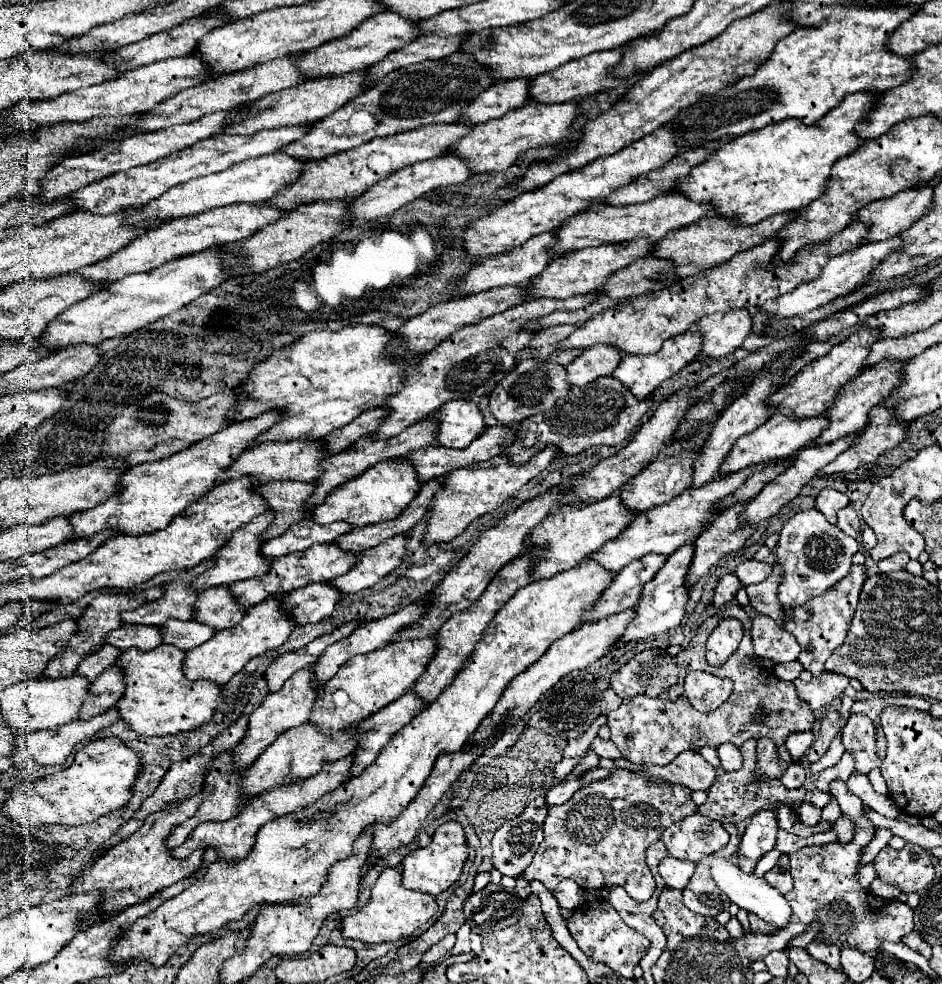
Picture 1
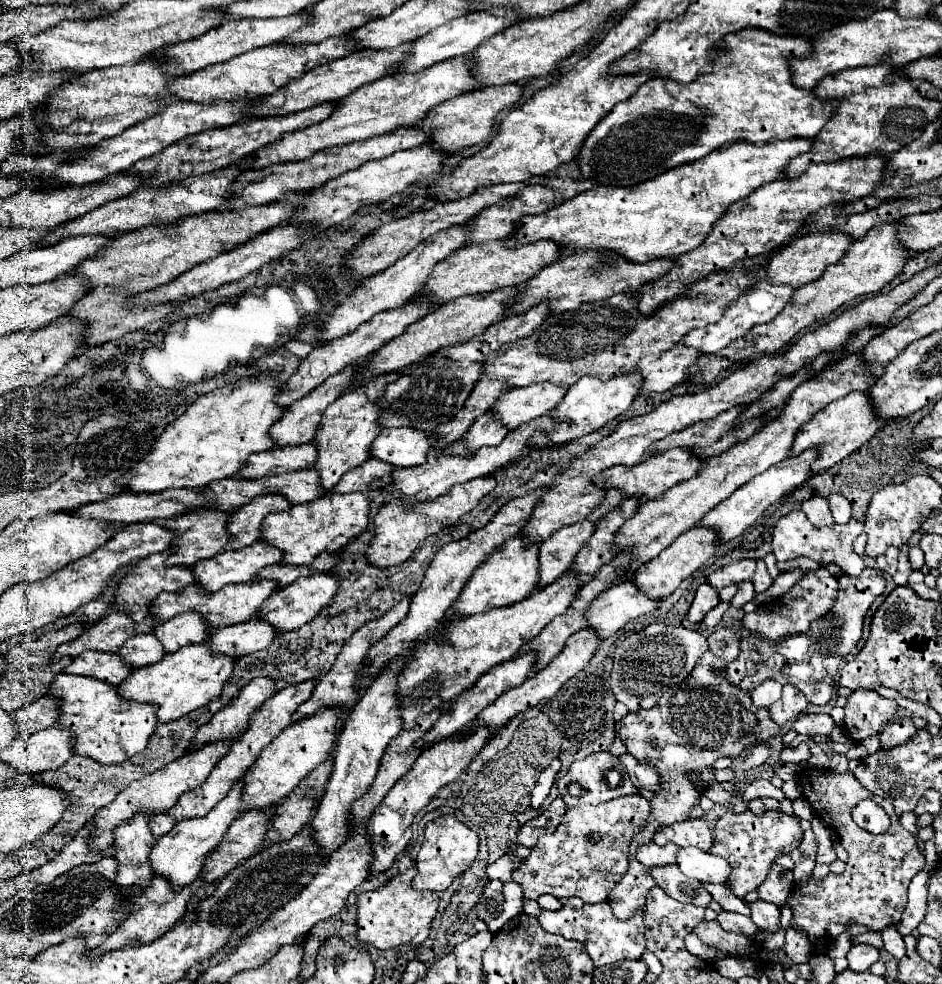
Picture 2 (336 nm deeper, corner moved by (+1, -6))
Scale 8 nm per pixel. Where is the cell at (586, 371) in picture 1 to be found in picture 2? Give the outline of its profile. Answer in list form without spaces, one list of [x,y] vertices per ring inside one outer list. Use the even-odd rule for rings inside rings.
[[[538,382],[534,386],[512,388],[510,392],[502,394],[490,412],[500,422],[506,422],[508,428],[516,428],[532,418],[550,414],[554,406],[562,402],[566,394],[566,386],[552,384],[552,382]]]

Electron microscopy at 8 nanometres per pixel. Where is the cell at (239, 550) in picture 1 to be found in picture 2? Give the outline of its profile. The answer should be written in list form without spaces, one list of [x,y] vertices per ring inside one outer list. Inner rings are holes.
[[[172,548],[166,550],[166,552],[160,552],[160,554],[152,554],[150,558],[144,558],[142,562],[138,562],[138,566],[120,580],[118,584],[118,592],[116,592],[116,610],[122,610],[122,612],[128,612],[132,614],[132,618],[136,622],[144,620],[148,614],[150,614],[150,604],[156,600],[156,596],[160,592],[176,592],[176,590],[182,590],[190,584],[196,584],[196,576],[192,572],[190,566],[166,566],[166,558],[172,554]]]

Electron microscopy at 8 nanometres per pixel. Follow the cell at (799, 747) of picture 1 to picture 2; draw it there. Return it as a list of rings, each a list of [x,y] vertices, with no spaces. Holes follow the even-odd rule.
[[[802,714],[794,722],[794,730],[806,736],[828,736],[834,728],[834,720],[828,714]]]

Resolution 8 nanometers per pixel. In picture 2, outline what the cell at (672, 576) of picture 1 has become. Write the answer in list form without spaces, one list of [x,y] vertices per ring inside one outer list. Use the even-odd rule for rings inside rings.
[[[582,628],[582,630],[578,630],[578,634],[574,634],[574,636],[570,636],[570,638],[566,640],[564,652],[560,652],[556,658],[552,658],[546,668],[538,670],[538,674],[534,674],[532,678],[526,678],[526,682],[522,682],[520,686],[508,690],[508,692],[502,694],[494,704],[486,706],[486,710],[482,710],[482,714],[476,718],[474,726],[486,724],[486,726],[490,726],[490,730],[498,730],[498,728],[504,726],[508,720],[512,720],[516,714],[520,714],[520,712],[524,712],[524,710],[536,706],[536,704],[538,704],[540,700],[544,700],[544,698],[552,698],[552,696],[564,686],[566,680],[570,680],[574,674],[578,674],[580,670],[584,670],[584,668],[590,664],[590,660],[594,658],[596,650],[600,648],[600,644],[602,644],[602,640],[600,640],[600,636],[596,634],[596,630],[592,630],[592,628]]]

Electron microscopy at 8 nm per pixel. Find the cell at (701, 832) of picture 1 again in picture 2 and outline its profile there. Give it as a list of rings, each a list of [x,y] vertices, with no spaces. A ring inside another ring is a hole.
[[[684,820],[684,822],[676,822],[674,826],[666,826],[658,830],[654,842],[660,846],[666,846],[668,842],[676,846],[696,846],[708,852],[714,844],[714,838],[706,820]]]

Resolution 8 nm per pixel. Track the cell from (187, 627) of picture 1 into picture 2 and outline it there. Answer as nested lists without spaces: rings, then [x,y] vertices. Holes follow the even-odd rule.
[[[136,634],[126,640],[122,650],[118,650],[126,662],[134,664],[134,668],[150,666],[154,662],[160,662],[166,652],[160,644],[160,640],[154,634]]]

